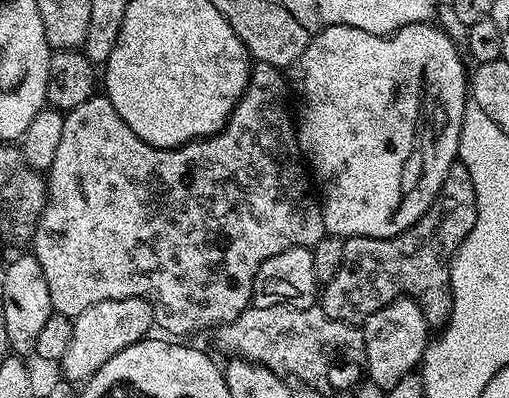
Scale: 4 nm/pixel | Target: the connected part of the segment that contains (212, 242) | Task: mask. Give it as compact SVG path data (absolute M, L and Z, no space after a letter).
M253 62L248 73L248 84L244 90L244 96L241 97L238 105L232 111L228 124L217 135L208 135L205 139L196 139L192 143L182 144L181 147L152 147L146 141L142 141L142 137L138 137L138 133L134 133L134 129L130 129L130 125L126 125L126 121L122 121L122 117L118 117L118 109L114 109L114 105L108 99L108 96L103 93L93 93L89 99L82 101L82 105L78 105L75 109L65 114L64 124L62 125L62 142L59 143L58 153L54 153L54 161L46 172L48 203L44 206L44 212L38 221L35 233L32 234L30 244L31 254L35 255L38 265L42 265L42 273L46 273L46 286L50 289L50 301L52 302L52 309L55 314L75 317L78 313L82 313L82 309L90 309L90 305L98 305L98 301L114 301L115 299L125 299L126 297L138 297L139 299L146 299L154 305L154 323L157 328L161 327L162 330L169 331L169 333L164 333L172 337L188 337L184 335L192 335L195 331L204 331L207 327L215 329L221 323L232 323L234 317L241 315L252 302L252 282L254 281L254 277L261 265L266 261L270 261L270 257L278 257L278 253L282 253L291 247L307 247L311 249L315 247L318 241L325 239L324 213L317 196L314 194L314 187L310 182L309 172L302 162L300 142L296 140L297 124L294 122L293 112L292 115L288 112L288 83L284 80L284 75L285 72L279 67L275 67L269 63Z

